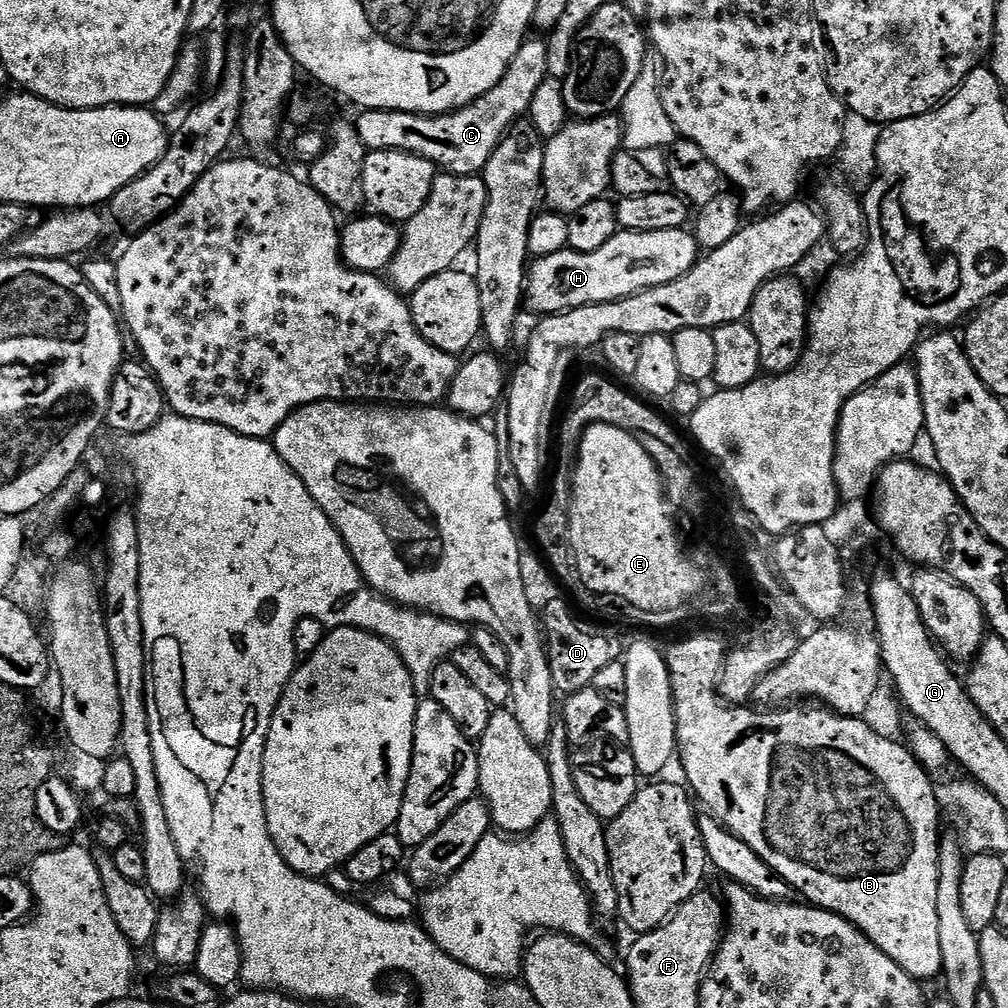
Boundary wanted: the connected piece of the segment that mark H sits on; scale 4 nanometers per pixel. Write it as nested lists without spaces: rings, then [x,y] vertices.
[[[684,228],[653,232],[617,232],[606,246],[593,252],[565,250],[539,257],[527,269],[526,304],[544,316],[555,316],[571,308],[621,300],[639,292],[674,282],[696,265],[702,249],[695,235]]]

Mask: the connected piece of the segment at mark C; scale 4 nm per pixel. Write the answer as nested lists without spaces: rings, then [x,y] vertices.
[[[533,38],[525,39],[523,46],[518,50],[518,54],[514,54],[514,58],[510,62],[510,66],[506,70],[506,74],[498,82],[498,86],[494,86],[494,90],[486,90],[486,94],[482,94],[482,98],[478,98],[474,102],[470,102],[465,108],[457,108],[455,112],[449,112],[442,116],[419,116],[416,112],[399,112],[398,110],[382,110],[381,108],[370,108],[359,113],[360,117],[354,120],[356,129],[358,130],[358,138],[362,138],[364,147],[369,152],[409,152],[415,156],[426,158],[435,164],[437,169],[443,170],[445,173],[453,176],[475,176],[483,173],[484,167],[490,162],[491,155],[494,154],[496,147],[499,146],[500,140],[511,130],[513,124],[517,121],[523,121],[529,115],[529,108],[534,102],[534,96],[538,92],[538,88],[542,82],[549,77],[548,75],[548,46],[543,39],[532,40]]]

